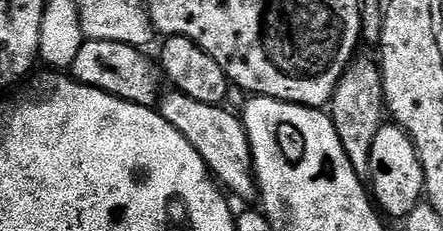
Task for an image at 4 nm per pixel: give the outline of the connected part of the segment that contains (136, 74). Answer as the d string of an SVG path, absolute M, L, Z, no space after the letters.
M86 41L79 47L79 55L75 55L75 63L71 67L71 76L74 81L95 87L99 91L109 93L112 97L118 97L124 101L130 101L136 105L147 105L150 107L158 104L162 96L161 81L163 85L163 74L149 57L144 57L142 50L136 45L127 43L115 43L114 41Z

